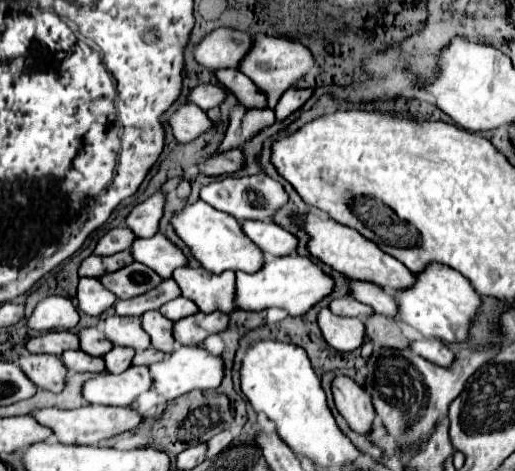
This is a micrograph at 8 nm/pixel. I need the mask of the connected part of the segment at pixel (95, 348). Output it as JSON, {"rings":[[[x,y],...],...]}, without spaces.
{"rings":[[[83,328],[79,330],[79,350],[91,356],[103,356],[113,348],[113,344],[103,336],[99,328]]]}

